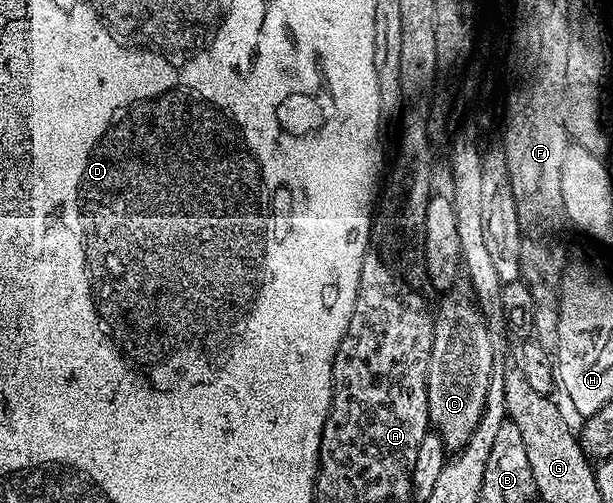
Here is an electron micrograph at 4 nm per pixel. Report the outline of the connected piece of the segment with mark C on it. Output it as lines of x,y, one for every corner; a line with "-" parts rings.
455,286
441,297
434,314
434,333
432,334
432,354
428,358
426,375
426,409
430,415
429,427
442,439
443,449
460,450
478,429
482,411
486,405
486,395
490,379
496,375
494,368
494,344
490,328
478,308
478,301
462,286

